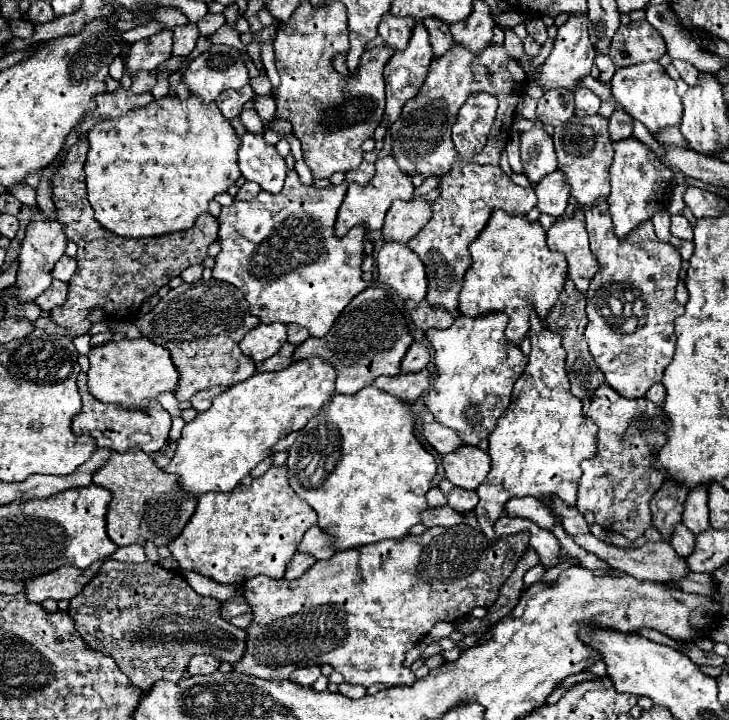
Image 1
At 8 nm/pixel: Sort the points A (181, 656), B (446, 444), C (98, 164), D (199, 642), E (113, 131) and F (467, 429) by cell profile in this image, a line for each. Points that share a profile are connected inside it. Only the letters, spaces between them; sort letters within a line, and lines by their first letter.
A D
B
C E
F

